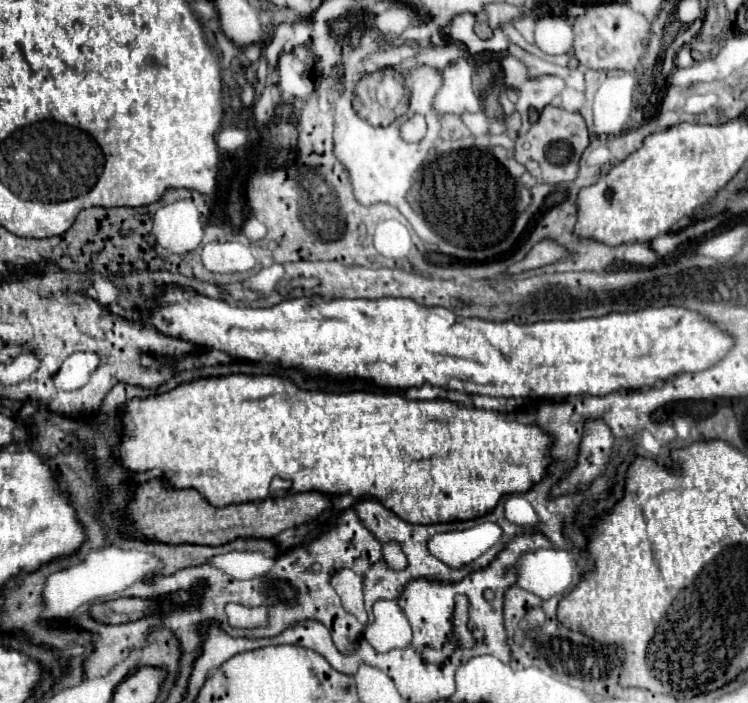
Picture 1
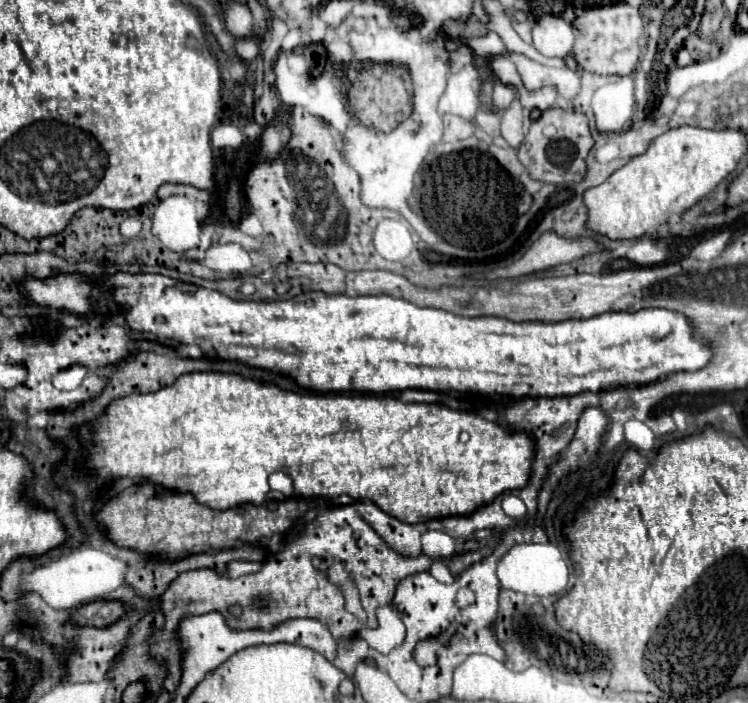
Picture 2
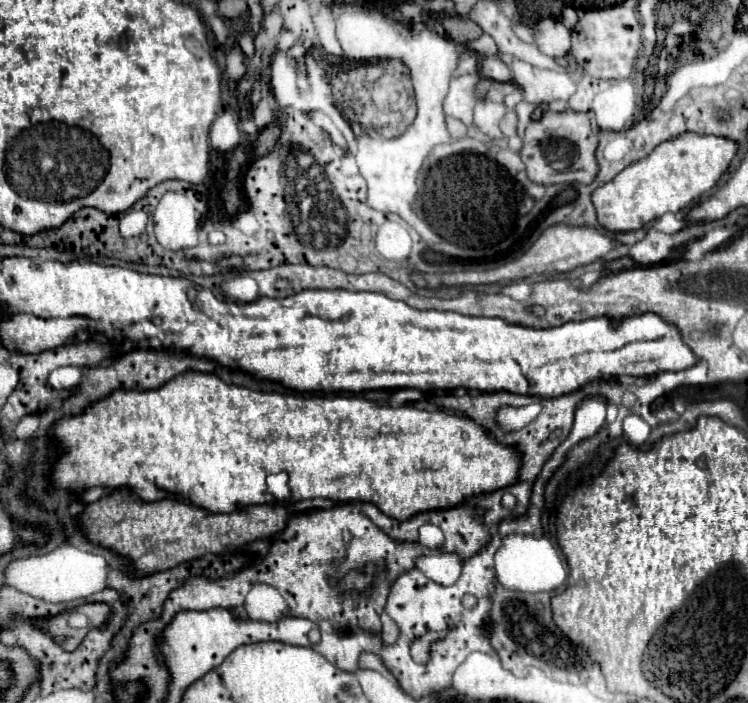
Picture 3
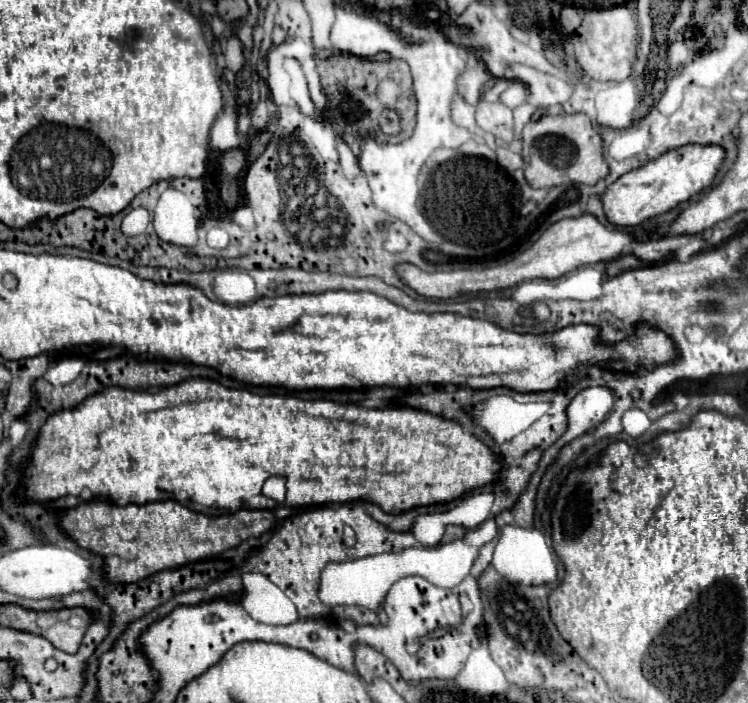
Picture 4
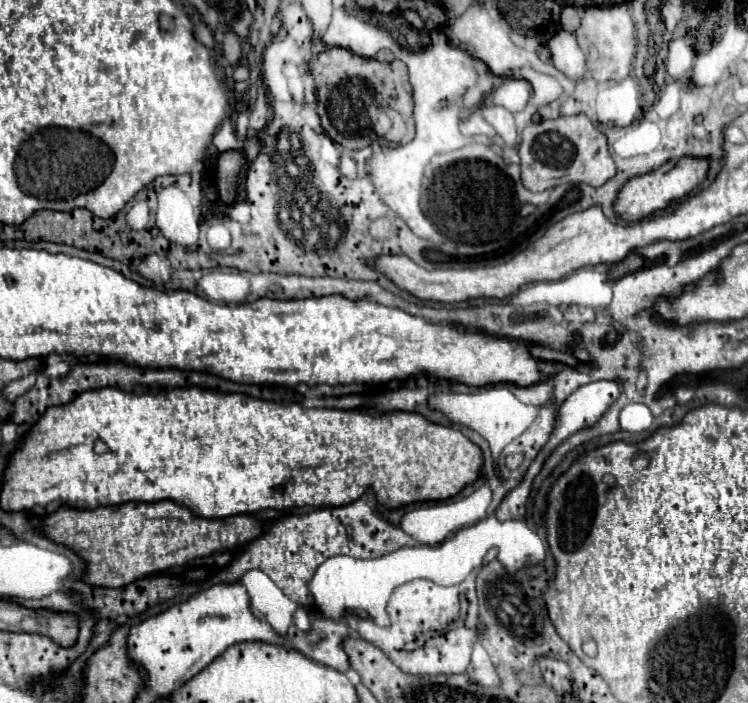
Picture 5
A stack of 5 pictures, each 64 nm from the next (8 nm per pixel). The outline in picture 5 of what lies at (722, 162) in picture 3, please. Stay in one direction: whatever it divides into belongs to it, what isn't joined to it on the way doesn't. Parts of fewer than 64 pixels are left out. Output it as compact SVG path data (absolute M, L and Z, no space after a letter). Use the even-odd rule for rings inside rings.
M682 158L678 162L668 162L660 166L656 172L630 178L626 186L620 190L620 198L616 200L614 208L616 212L620 212L624 220L640 220L652 212L664 210L672 200L690 194L702 182L702 178L706 176L706 170L708 170L708 160Z

